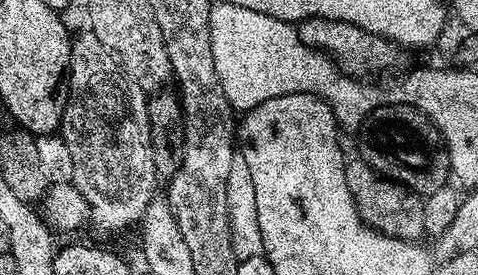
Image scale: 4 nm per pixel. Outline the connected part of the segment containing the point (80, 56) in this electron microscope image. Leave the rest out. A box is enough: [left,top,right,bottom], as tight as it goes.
[60,29,159,230]

